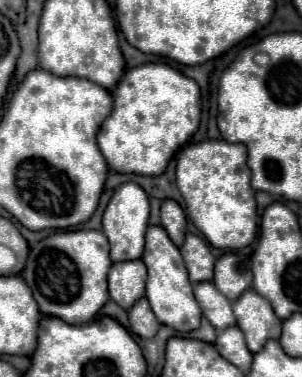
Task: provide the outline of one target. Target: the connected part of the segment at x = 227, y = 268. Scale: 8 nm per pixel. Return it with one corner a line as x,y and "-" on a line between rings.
227,252
215,262
215,278
213,284
223,292
229,300
239,298
251,286
251,268
249,260
241,254

